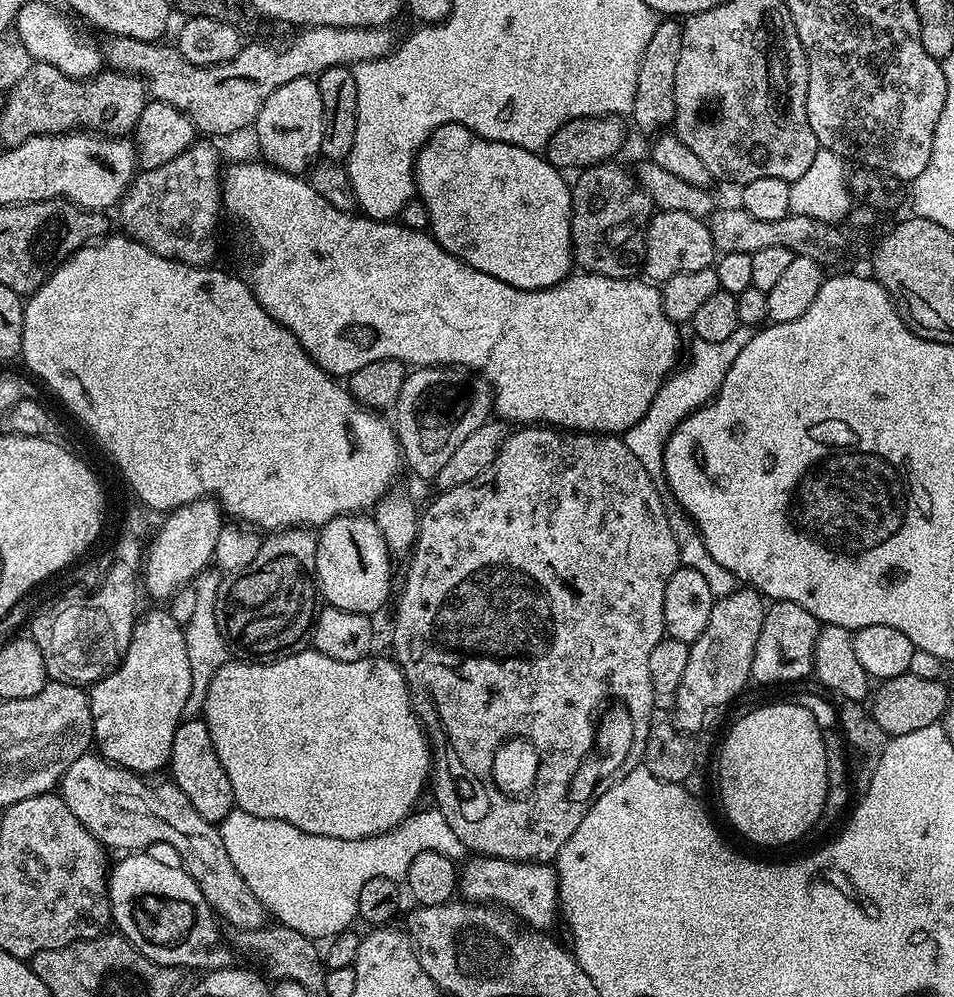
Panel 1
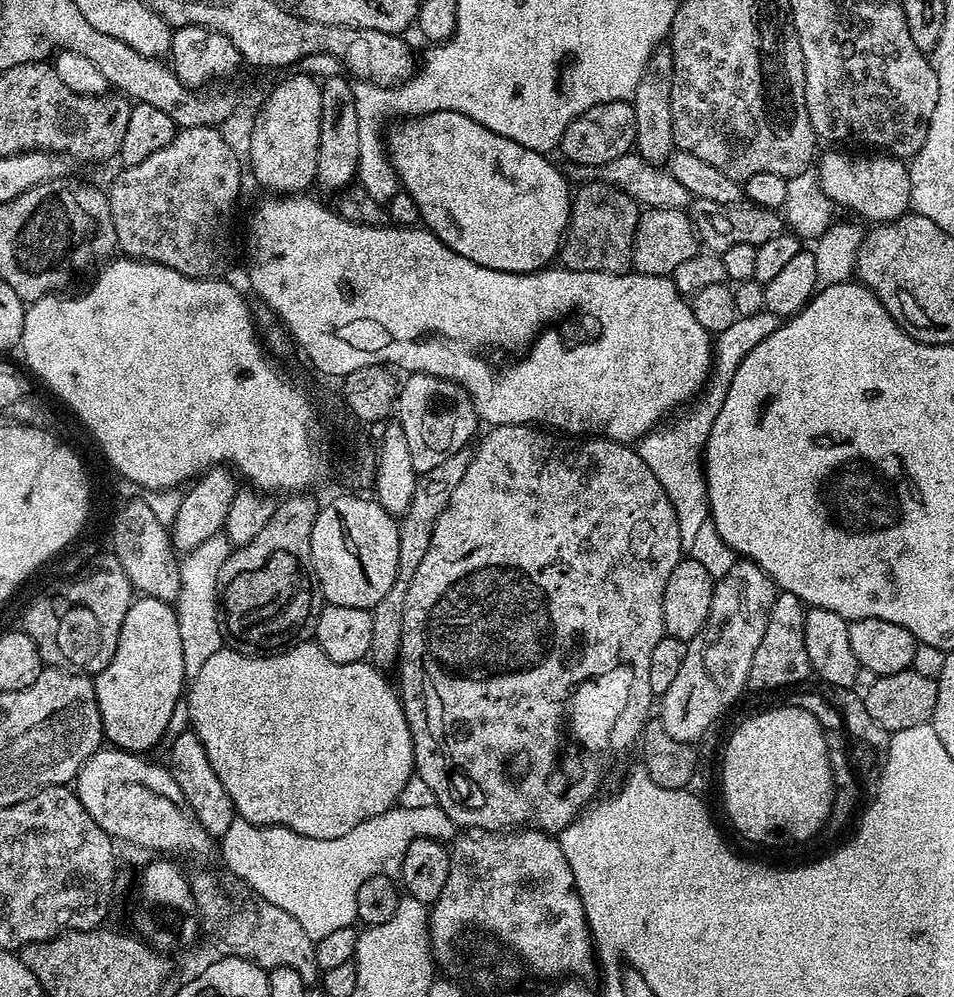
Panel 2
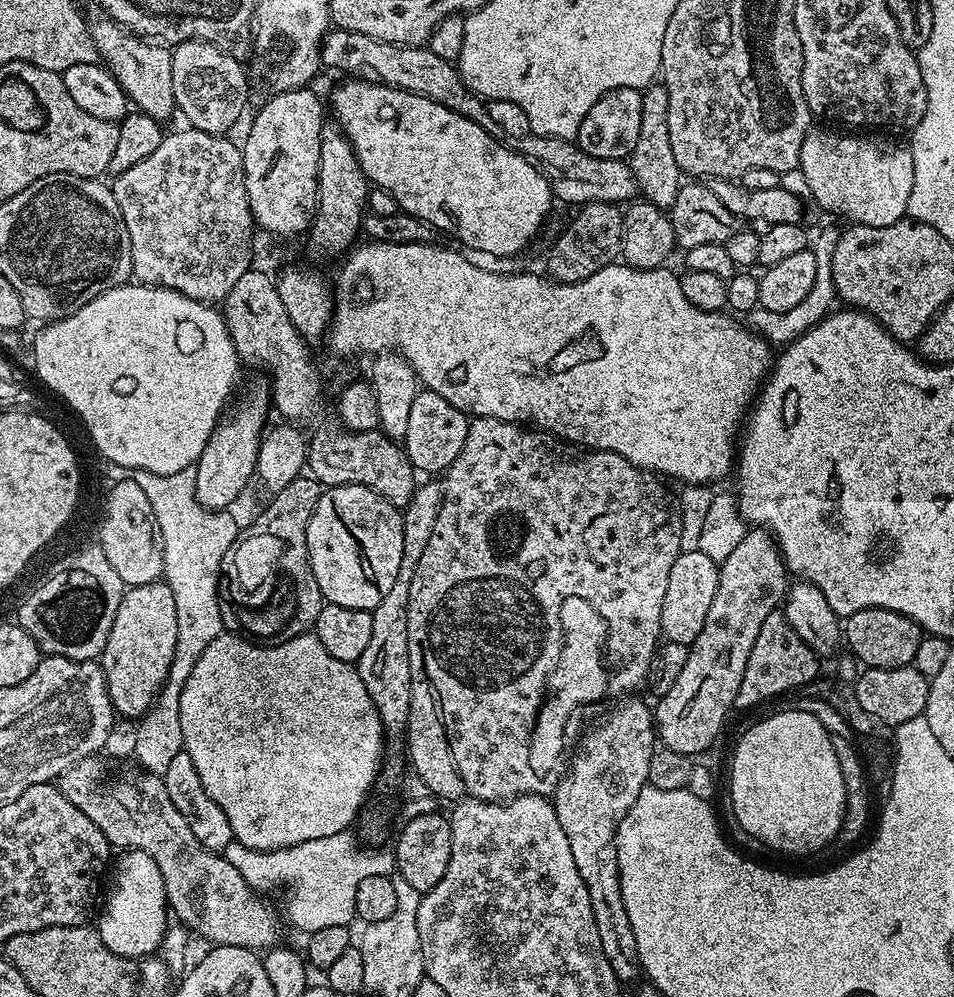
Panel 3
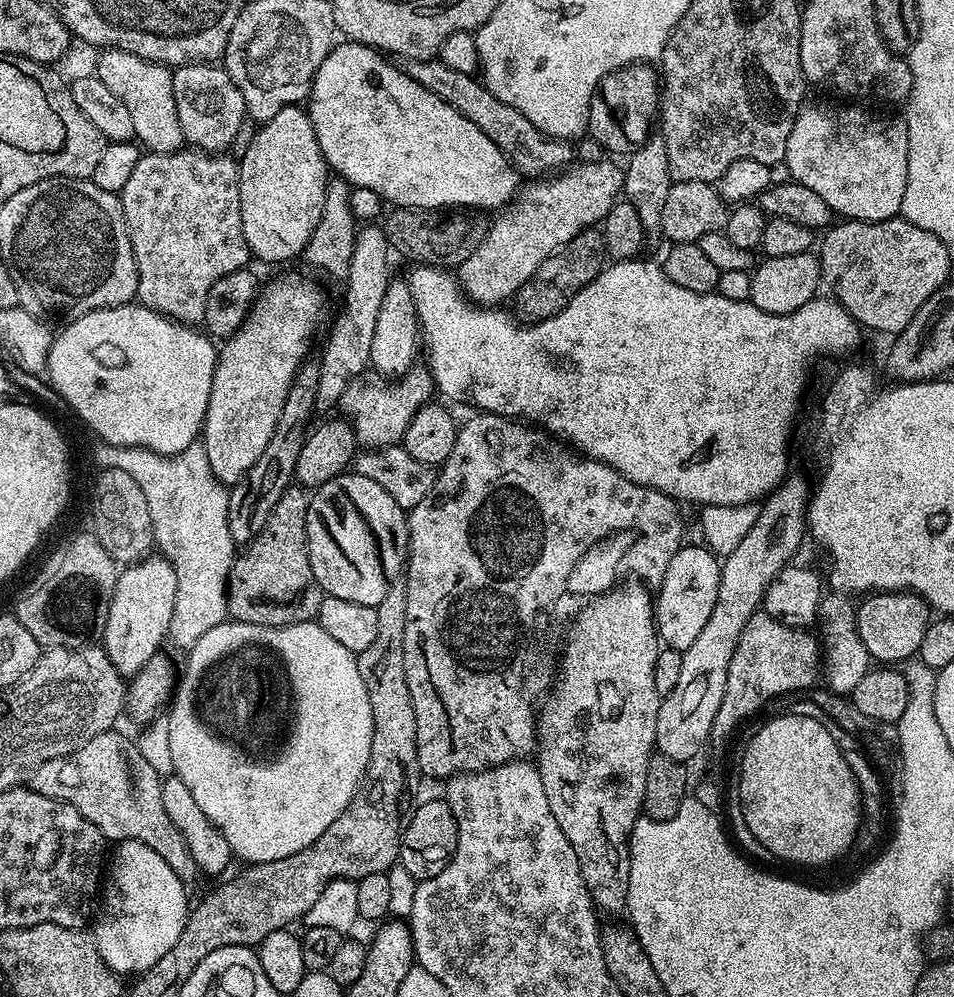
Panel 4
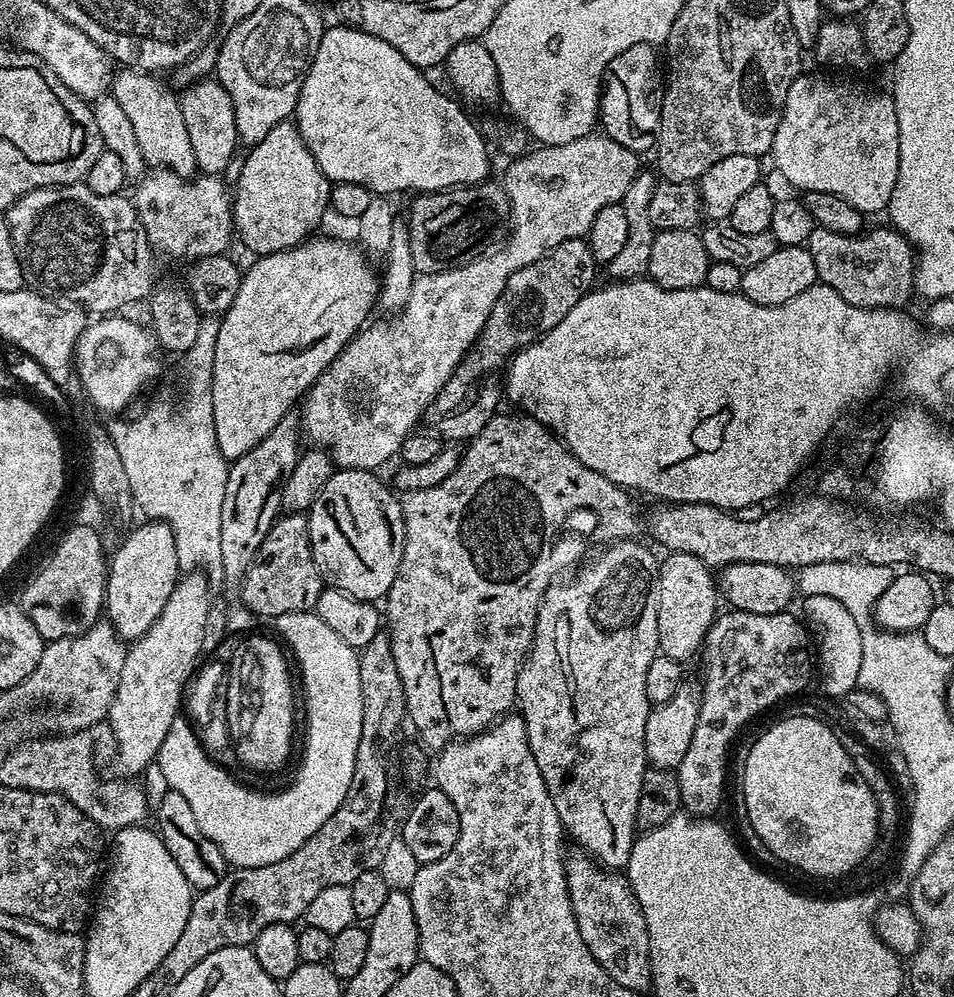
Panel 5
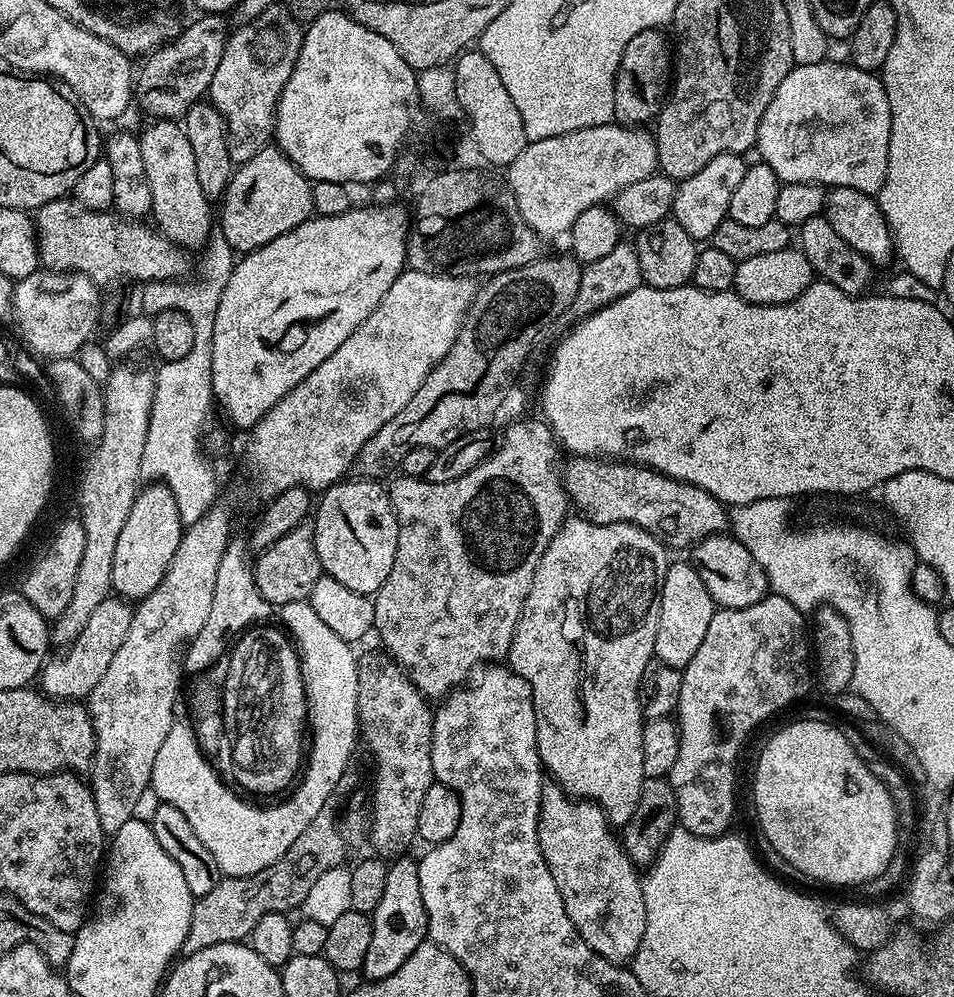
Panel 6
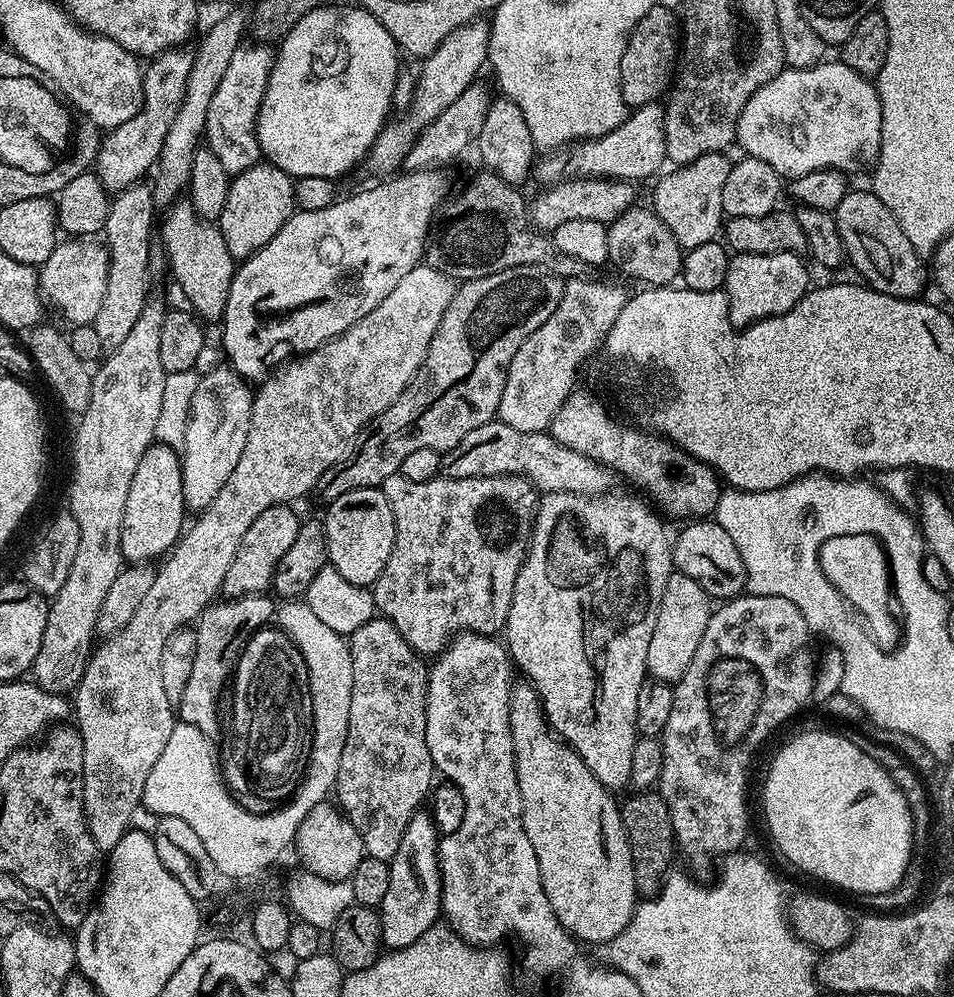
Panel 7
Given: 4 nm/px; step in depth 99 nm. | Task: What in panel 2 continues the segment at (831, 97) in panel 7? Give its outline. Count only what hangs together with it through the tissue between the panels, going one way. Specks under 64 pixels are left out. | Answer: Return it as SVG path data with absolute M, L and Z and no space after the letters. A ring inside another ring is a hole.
M828 152L825 156L823 153L819 157L818 175L826 198L830 198L833 205L840 207L841 204L842 207L872 220L868 222L896 220L905 215L912 203L909 165L887 154L860 155L864 156L858 157L857 160L851 160L844 152Z

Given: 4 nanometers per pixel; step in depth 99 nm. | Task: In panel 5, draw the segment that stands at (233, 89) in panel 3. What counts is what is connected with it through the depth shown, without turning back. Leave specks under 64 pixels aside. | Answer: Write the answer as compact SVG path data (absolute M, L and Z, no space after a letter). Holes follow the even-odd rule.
M215 78L198 80L187 85L183 92L179 97L180 109L186 130L190 133L190 147L194 149L196 167L203 175L220 176L231 166L238 149L240 135L234 120L234 102L230 102L230 94L226 94Z

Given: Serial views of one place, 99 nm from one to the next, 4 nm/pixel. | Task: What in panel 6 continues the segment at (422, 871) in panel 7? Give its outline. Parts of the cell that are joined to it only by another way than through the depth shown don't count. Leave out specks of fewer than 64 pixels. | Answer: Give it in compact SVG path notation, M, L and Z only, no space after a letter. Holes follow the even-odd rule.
M405 854L388 864L386 890L370 914L370 950L366 950L366 962L362 969L365 981L390 978L390 974L394 974L394 970L398 970L398 966L402 966L402 962L406 962L406 958L410 958L410 954L425 943L428 935L428 915L426 906L422 906L422 890L418 886L418 863L410 857Z

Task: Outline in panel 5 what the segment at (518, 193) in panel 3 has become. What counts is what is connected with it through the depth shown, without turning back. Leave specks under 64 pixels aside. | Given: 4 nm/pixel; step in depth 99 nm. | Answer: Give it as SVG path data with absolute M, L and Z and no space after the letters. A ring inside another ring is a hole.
M343 26L344 28L325 27L318 46L313 51L312 62L308 66L308 73L302 82L300 97L296 103L294 123L300 129L300 136L306 142L310 154L318 162L322 174L329 182L358 183L369 189L373 194L393 194L406 189L412 190L414 194L425 192L445 192L447 188L463 188L465 184L482 184L489 179L488 176L488 148L484 145L484 136L476 129L476 124L463 112L461 101L451 95L443 96L430 81L425 73L416 68L390 42L382 42L382 38L374 38L374 34L364 32L360 28Z

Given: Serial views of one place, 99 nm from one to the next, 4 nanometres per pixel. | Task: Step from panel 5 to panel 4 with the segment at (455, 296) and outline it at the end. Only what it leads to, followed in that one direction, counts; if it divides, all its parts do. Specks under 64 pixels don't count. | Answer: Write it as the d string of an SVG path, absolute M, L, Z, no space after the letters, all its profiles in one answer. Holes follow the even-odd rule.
M608 160L578 164L559 174L525 183L512 203L497 215L501 216L496 225L485 231L484 240L472 251L470 258L458 265L460 286L469 301L502 302L500 300L506 296L515 297L547 256L553 256L582 230L603 221L624 186L621 165ZM413 367L403 379L396 383L384 378L375 378L376 380L357 378L349 382L338 404L339 407L344 407L343 415L352 425L352 431L361 445L379 448L385 444L397 443L410 426L412 415L417 408L433 399L432 374L423 367L420 368Z

